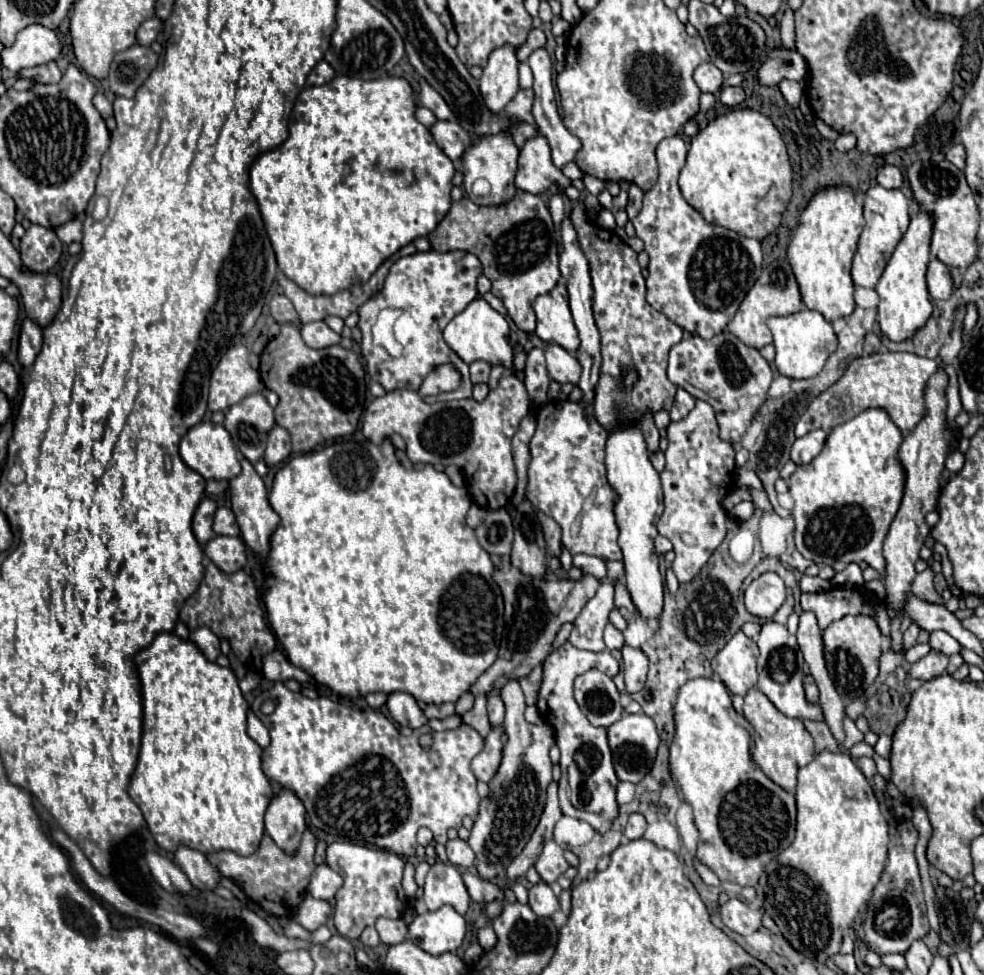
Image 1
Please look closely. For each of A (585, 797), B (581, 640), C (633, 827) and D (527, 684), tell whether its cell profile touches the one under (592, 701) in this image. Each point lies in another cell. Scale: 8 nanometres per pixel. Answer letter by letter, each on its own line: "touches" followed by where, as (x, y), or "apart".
A: touches (579, 706)
B: apart
C: apart
D: apart

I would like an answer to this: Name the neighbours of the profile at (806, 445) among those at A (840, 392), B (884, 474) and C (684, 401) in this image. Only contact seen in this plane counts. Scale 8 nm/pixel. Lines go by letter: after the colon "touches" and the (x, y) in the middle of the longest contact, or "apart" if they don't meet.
A: touches (814, 429)
B: touches (817, 454)
C: apart

